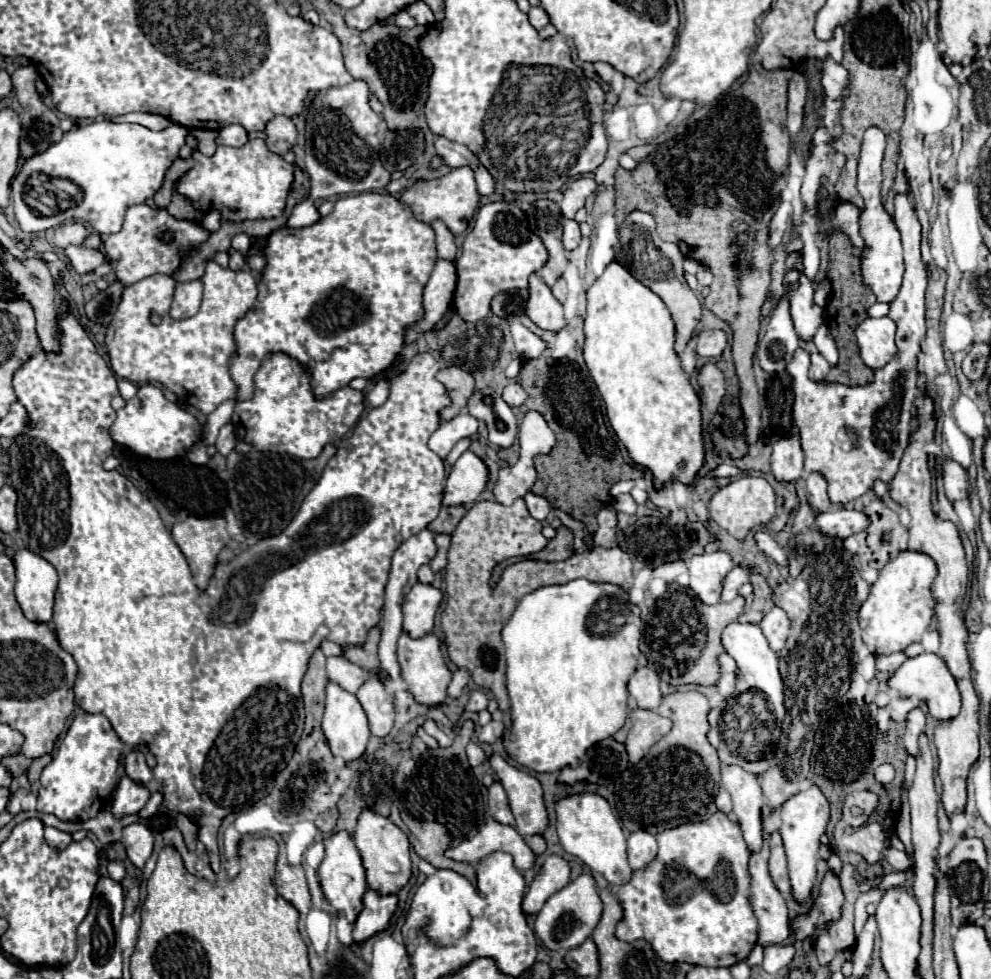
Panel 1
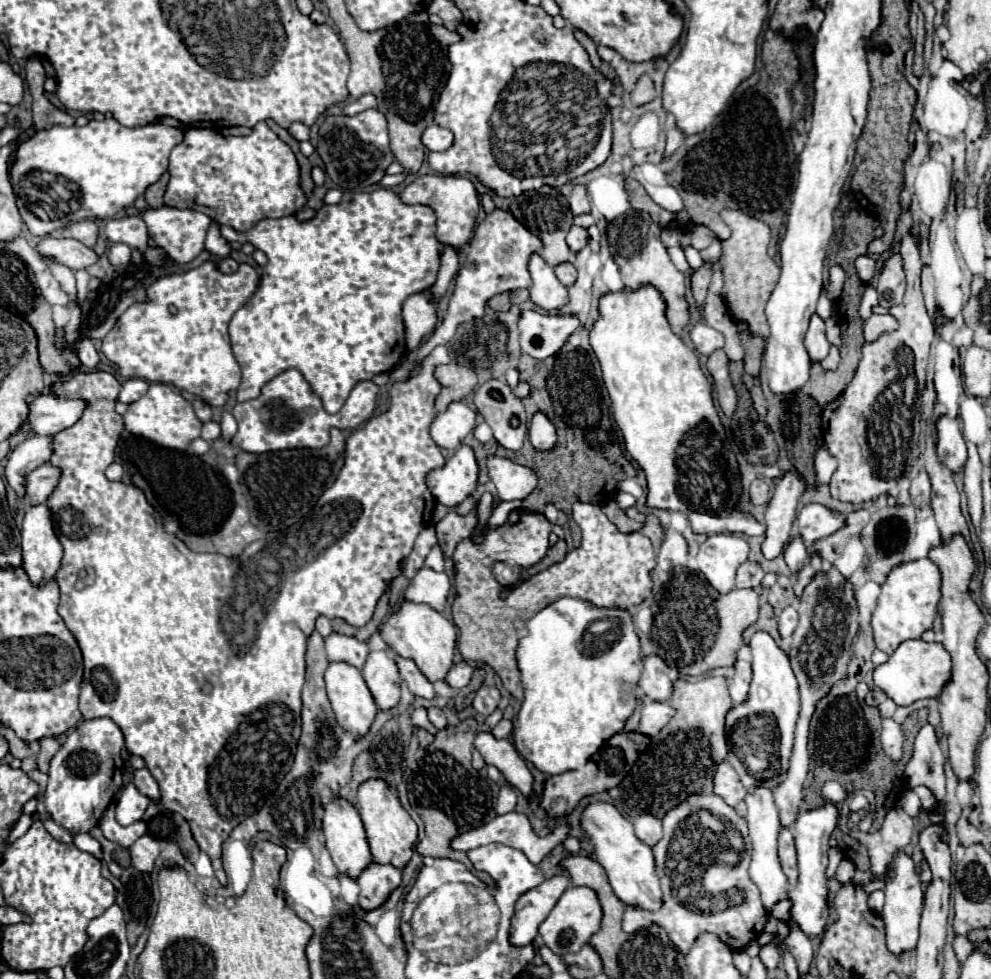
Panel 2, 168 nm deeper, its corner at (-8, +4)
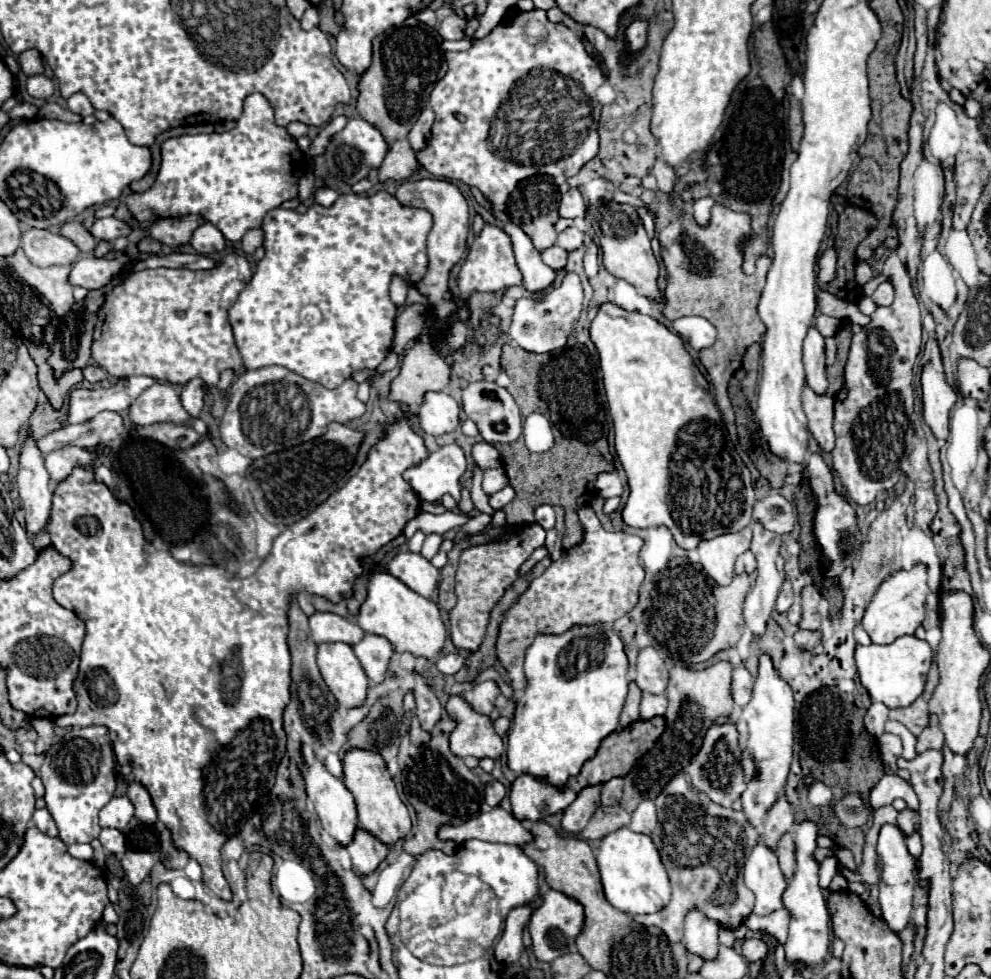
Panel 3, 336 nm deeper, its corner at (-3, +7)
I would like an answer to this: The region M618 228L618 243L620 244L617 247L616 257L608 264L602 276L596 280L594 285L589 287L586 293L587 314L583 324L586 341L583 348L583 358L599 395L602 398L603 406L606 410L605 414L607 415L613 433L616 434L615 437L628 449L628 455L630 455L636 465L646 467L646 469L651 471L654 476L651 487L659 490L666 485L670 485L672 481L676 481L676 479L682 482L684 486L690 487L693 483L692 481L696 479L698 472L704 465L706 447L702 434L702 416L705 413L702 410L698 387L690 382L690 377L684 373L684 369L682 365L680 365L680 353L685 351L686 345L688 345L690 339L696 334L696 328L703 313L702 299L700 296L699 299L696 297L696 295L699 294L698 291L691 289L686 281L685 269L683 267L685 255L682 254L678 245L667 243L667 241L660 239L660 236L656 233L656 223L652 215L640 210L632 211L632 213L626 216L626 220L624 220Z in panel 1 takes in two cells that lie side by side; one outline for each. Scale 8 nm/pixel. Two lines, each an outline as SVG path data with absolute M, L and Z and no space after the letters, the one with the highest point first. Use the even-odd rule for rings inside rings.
M640 210L632 211L618 228L618 243L620 244L614 260L621 263L630 271L634 279L643 283L664 301L675 325L675 351L684 352L686 345L696 334L696 328L703 313L702 299L700 296L699 299L696 297L699 294L698 291L691 289L685 278L683 267L685 255L682 254L678 245L660 239L656 233L654 217L649 213Z
M613 260L608 264L605 271L602 273L602 276L596 280L594 285L589 287L586 294L587 314L583 324L583 332L586 341L583 348L583 358L590 376L592 380L594 380L599 395L602 398L603 406L606 410L605 414L607 415L613 433L616 434L615 437L617 437L623 443L624 447L628 449L628 455L630 455L632 461L634 461L636 465L646 467L646 469L651 471L654 476L651 485L652 488L656 488L657 490L662 489L664 486L670 485L672 481L676 481L676 479L682 482L684 486L690 487L693 483L692 481L696 479L698 472L704 465L706 447L702 434L702 416L705 413L702 410L700 396L698 395L698 387L693 385L690 382L690 377L684 373L684 369L682 368L682 365L680 365L680 353L675 351L675 325L672 316L670 316L670 310L668 310L664 301L662 301L656 293L652 292L648 287L645 287L640 281L634 279L632 274L630 274L630 271L625 269L621 263L617 263L616 260Z

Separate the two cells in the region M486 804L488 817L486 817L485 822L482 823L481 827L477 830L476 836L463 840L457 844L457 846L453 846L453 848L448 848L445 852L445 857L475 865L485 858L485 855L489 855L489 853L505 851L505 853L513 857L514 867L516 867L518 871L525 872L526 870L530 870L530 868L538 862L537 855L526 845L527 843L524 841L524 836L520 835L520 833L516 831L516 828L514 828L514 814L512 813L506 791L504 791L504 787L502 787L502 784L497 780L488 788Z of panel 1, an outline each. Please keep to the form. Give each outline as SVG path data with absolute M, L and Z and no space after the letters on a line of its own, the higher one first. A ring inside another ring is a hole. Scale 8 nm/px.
M497 780L488 788L486 804L488 817L494 818L495 821L503 823L503 825L515 825L514 814L512 813L506 791Z
M486 817L475 837L448 848L445 857L475 865L489 853L505 851L513 857L514 867L525 872L530 870L538 859L524 840L524 836L520 835L514 826L503 825L494 818Z

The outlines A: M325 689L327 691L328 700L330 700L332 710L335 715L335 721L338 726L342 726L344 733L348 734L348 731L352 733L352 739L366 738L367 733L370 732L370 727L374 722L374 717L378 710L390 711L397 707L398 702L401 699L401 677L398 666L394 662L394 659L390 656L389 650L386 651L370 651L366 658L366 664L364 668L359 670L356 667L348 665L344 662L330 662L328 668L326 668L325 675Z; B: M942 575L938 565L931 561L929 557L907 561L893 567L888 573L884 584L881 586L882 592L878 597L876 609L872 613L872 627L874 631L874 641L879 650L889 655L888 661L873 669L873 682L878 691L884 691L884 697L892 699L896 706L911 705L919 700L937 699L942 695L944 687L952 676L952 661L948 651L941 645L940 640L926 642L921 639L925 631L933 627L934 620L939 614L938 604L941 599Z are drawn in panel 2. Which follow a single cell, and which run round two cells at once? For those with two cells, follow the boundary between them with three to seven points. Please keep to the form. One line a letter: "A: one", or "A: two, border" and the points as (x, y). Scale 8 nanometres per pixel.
A: two, border (361, 670), (361, 676), (365, 685), (379, 709)
B: two, border (920, 638), (906, 640), (889, 656)

